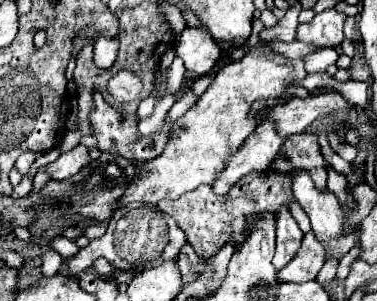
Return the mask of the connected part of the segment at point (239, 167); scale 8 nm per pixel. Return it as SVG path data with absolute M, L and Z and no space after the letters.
M265 120L257 126L257 130L247 138L247 142L227 160L225 170L213 184L215 194L227 194L231 186L249 172L263 172L269 168L271 160L279 154L281 144L285 144L285 136L275 130L273 120Z

